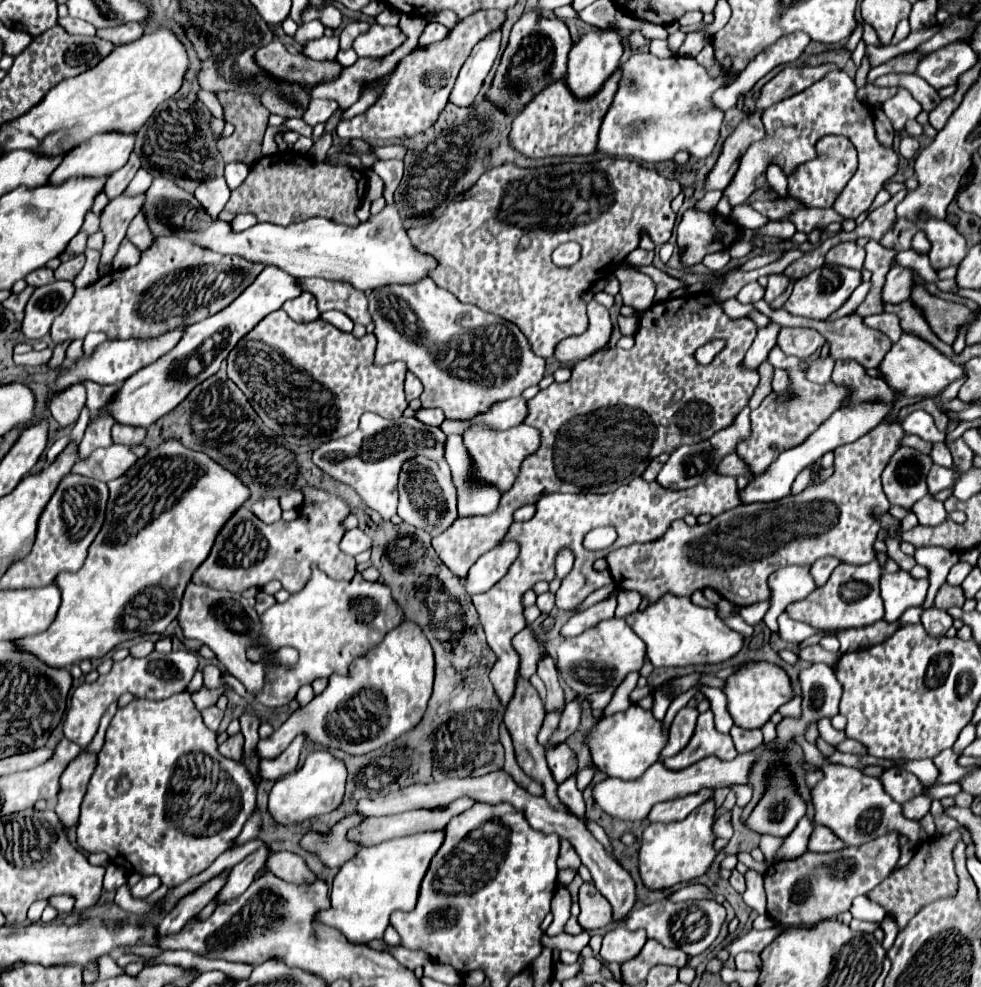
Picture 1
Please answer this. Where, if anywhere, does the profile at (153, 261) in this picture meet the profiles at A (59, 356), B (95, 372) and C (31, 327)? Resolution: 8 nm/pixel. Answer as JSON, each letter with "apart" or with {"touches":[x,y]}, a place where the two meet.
{"A":{"touches":[62,342]},"B":{"touches":[146,339]},"C":{"touches":[60,313]}}

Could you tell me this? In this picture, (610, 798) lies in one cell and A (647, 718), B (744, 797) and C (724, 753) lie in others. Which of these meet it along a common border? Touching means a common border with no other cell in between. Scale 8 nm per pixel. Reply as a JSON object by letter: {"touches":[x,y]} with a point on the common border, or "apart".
{"A":{"touches":[637,777]},"B":{"touches":[738,784]},"C":{"touches":[698,761]}}

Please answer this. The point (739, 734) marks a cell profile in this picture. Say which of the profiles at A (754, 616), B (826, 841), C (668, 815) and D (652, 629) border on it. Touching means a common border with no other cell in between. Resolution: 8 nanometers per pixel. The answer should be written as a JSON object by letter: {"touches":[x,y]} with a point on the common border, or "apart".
{"A":"apart","B":"apart","C":"apart","D":"apart"}

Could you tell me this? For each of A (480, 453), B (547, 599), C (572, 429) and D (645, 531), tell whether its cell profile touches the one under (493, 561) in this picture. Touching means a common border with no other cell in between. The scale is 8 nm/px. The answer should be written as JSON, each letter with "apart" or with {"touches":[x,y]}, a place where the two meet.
{"A":"apart","B":"apart","C":{"touches":[479,557]},"D":{"touches":[507,569]}}

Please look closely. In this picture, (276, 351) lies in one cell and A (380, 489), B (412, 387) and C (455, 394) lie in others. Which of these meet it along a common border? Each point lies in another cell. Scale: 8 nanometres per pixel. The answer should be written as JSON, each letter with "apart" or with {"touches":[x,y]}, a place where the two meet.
{"A":{"touches":[358,426]},"B":{"touches":[403,387]},"C":{"touches":[387,363]}}

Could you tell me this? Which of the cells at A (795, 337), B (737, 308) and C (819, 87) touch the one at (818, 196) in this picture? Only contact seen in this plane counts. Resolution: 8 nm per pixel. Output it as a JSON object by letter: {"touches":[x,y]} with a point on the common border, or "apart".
{"A":"apart","B":"apart","C":{"touches":[815,155]}}

